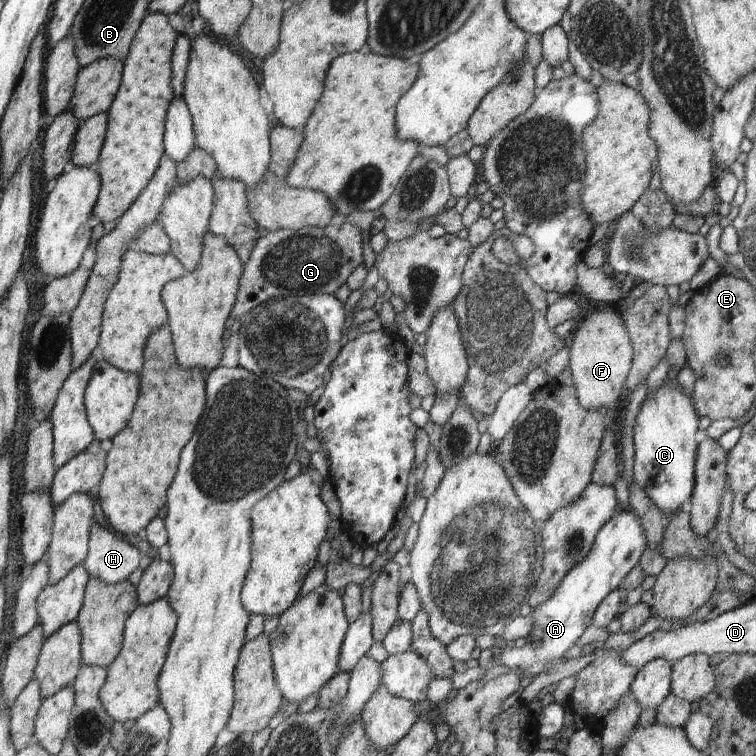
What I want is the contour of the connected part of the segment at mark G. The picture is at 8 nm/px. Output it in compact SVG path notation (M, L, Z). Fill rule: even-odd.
M344 220L340 226L335 222L326 228L268 231L257 240L248 260L243 263L243 273L230 317L240 320L243 314L262 302L283 296L316 293L332 295L362 263L362 234Z

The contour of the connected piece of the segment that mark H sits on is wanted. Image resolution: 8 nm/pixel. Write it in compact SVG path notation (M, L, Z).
M96 522L91 524L89 533L89 551L85 562L90 575L113 585L127 580L139 567L143 553L137 547Z

